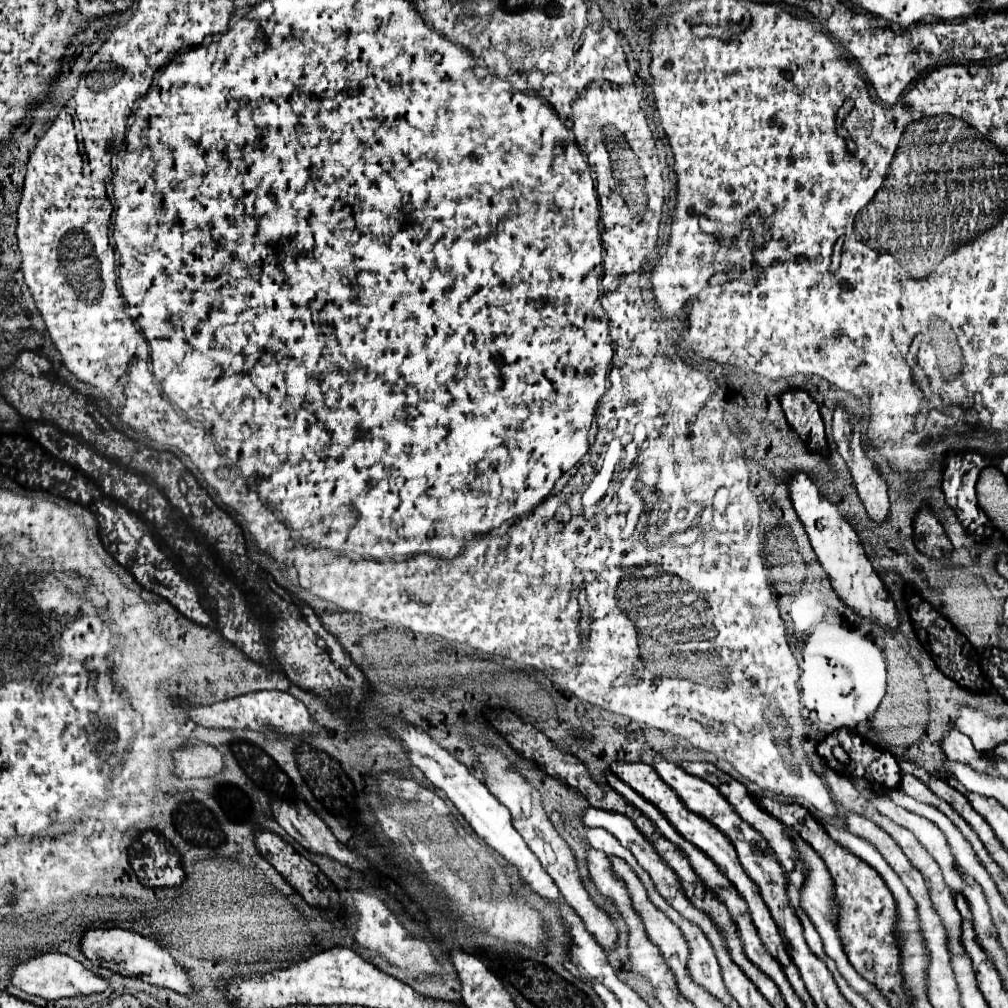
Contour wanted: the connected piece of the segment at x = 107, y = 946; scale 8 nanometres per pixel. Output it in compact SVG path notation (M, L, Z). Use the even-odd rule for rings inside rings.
M119 927L89 929L81 935L79 949L97 967L105 967L105 969L115 971L115 973L125 975L125 977L137 977L149 985L167 987L167 989L173 989L173 991L183 993L183 995L195 993L195 989L187 977L187 971L181 969L173 961L173 957L165 949L161 949L153 939L141 937L139 933L131 933L131 931L125 931Z

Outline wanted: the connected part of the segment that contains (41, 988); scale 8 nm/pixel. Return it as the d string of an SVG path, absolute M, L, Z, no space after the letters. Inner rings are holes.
M43 953L39 957L21 961L11 969L9 979L17 989L21 989L29 995L43 997L43 999L91 995L91 993L101 993L107 989L107 981L103 977L95 975L93 971L89 971L81 963L77 963L73 957L63 955L63 953Z

